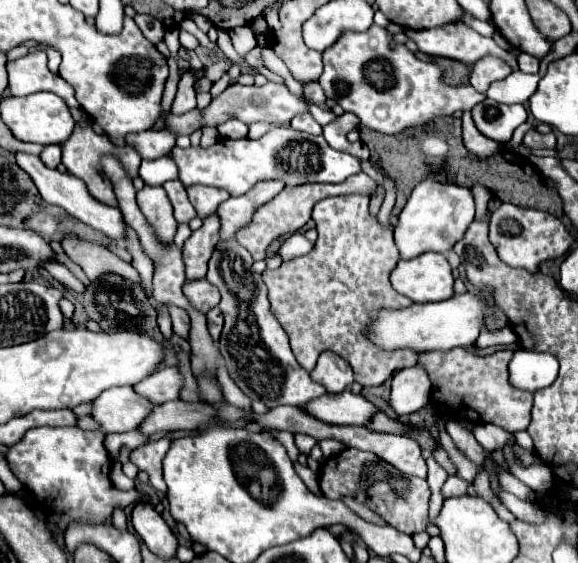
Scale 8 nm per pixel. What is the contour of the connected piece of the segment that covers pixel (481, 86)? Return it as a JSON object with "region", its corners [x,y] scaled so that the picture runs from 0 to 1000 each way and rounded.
{"region":[[[841,99],[841,103],[830,103],[830,107],[820,114],[820,131],[813,135],[813,149],[817,149],[827,163],[841,163],[851,146],[872,142],[882,128],[886,128],[882,117],[875,117],[865,103]]]}

